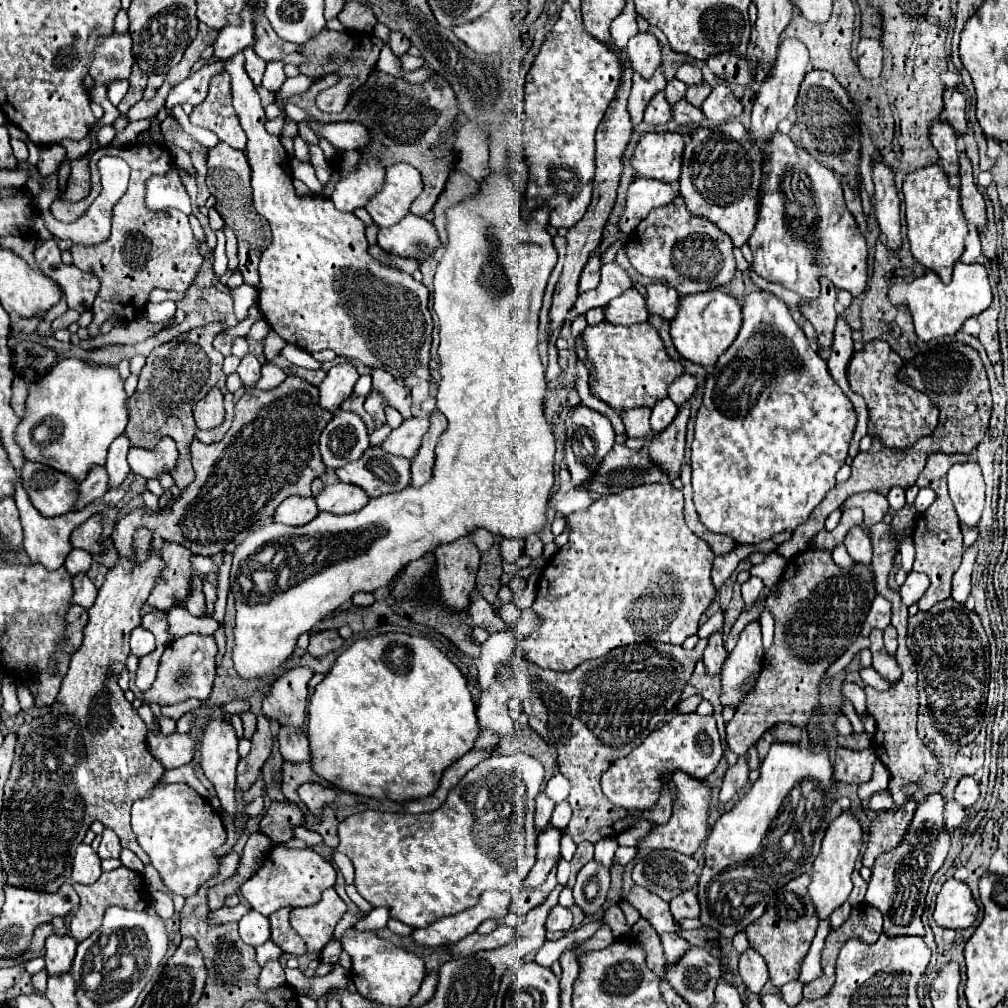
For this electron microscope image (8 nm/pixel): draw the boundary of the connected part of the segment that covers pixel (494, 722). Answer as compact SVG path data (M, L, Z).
M495 682L489 692L481 694L477 720L481 732L491 730L499 738L511 736L515 732L515 724L507 712L507 692L499 682Z

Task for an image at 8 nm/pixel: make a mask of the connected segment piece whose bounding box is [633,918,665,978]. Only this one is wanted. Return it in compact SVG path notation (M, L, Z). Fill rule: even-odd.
M639 918L637 924L633 926L633 936L639 940L639 946L647 954L647 966L659 976L665 976L665 956L663 956L663 946L659 940L657 930L649 924L647 918Z

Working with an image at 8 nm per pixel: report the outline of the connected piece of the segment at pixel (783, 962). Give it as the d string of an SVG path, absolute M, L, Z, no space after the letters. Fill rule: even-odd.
M801 874L799 878L791 880L783 888L779 888L771 896L763 916L747 926L749 944L765 958L765 962L769 966L769 976L771 976L769 980L773 982L773 986L783 986L791 980L797 980L799 964L801 964L803 956L807 954L811 940L817 932L819 918L815 914L815 908L813 908L809 896L807 896L809 880L811 880L809 874Z

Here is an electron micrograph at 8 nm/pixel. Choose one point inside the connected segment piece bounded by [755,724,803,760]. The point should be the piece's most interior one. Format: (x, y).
(784, 732)

